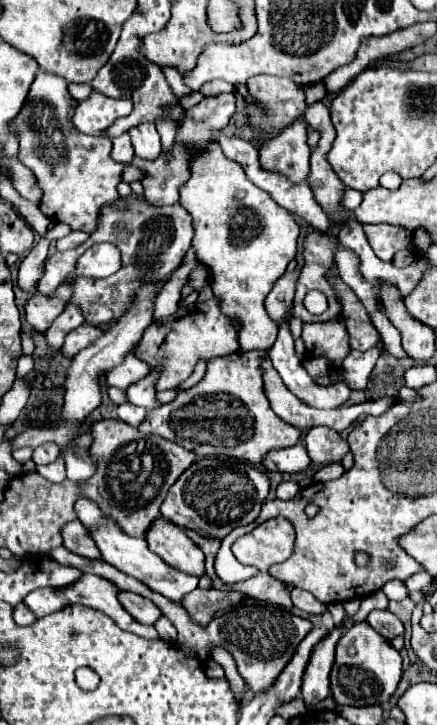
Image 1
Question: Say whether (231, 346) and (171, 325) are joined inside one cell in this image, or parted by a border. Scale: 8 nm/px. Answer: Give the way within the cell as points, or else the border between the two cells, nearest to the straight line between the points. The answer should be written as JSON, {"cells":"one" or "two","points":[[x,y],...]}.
{"cells":"one","points":[[202,336]]}

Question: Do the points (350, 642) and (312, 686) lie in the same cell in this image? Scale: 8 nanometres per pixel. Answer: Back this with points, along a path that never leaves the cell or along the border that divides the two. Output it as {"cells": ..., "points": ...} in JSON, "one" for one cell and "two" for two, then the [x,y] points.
{"cells":"two","points":[[331,696],[329,677],[332,666],[335,662],[335,647],[338,643],[338,640],[340,640],[340,638],[343,636],[345,630]]}

